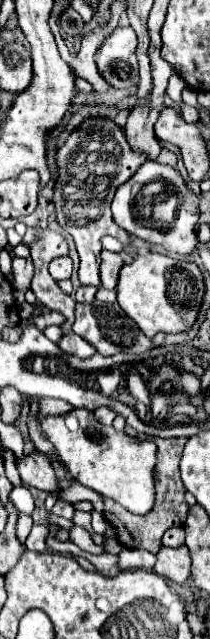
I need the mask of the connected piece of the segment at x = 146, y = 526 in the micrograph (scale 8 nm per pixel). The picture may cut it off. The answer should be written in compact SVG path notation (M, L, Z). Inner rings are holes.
M176 437L176 439L166 439L166 447L160 445L156 453L156 469L154 469L154 487L156 487L156 501L154 509L146 515L132 515L130 511L122 509L116 501L104 499L104 519L116 529L118 541L122 541L124 547L132 549L146 549L150 553L158 553L162 545L162 535L170 527L182 527L186 521L188 513L188 503L184 501L184 485L180 481L180 455L182 447L186 443L186 437ZM182 517L182 521L180 521Z

